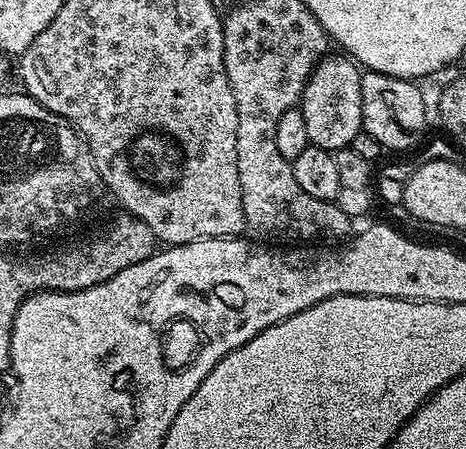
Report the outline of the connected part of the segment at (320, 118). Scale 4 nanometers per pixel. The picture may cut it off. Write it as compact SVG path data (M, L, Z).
M325 57L317 63L312 76L304 87L298 109L306 117L306 133L311 146L321 147L330 152L351 148L354 137L364 126L362 121L361 68L351 58L332 59Z

